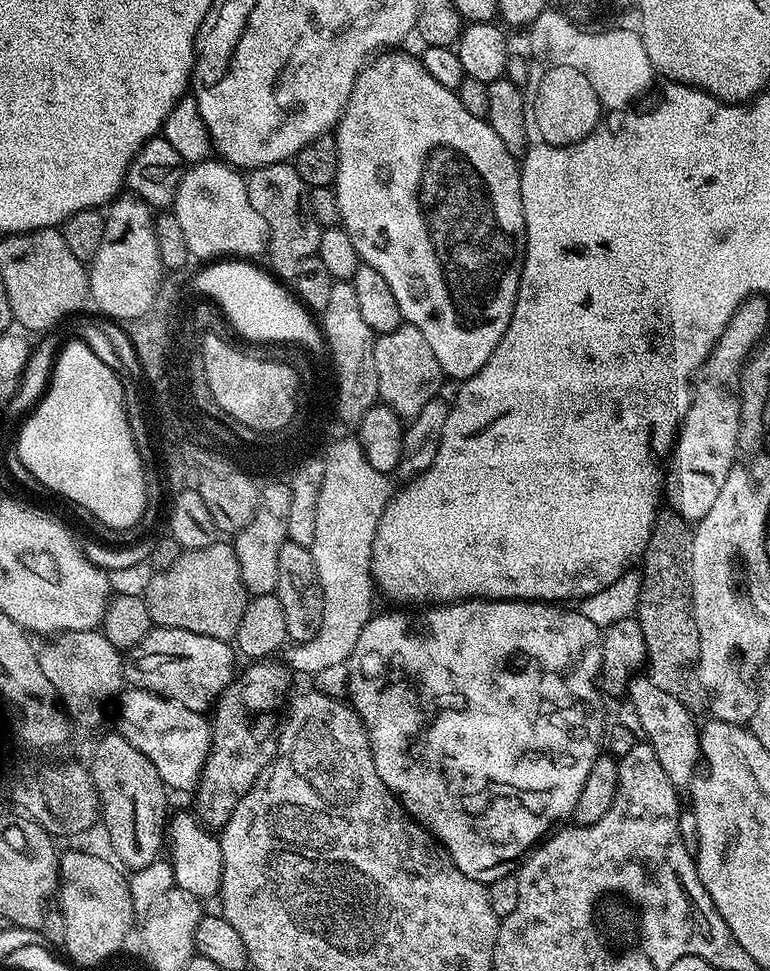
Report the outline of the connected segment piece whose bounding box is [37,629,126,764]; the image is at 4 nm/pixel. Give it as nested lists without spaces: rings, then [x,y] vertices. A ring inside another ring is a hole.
[[[97,629],[70,631],[55,635],[37,656],[42,674],[55,688],[69,719],[75,724],[70,742],[71,757],[79,763],[91,761],[103,736],[104,712],[102,702],[117,697],[125,685],[123,655]]]

